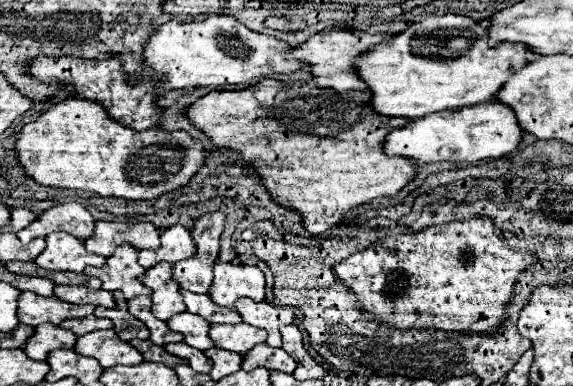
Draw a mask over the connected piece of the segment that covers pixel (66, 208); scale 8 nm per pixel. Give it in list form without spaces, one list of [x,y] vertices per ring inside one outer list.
[[[78,202],[60,204],[60,206],[54,206],[54,208],[46,210],[30,226],[20,230],[18,238],[22,240],[22,244],[28,244],[36,236],[44,238],[50,232],[58,232],[58,230],[68,232],[68,234],[72,234],[80,240],[86,240],[94,234],[94,218]]]

